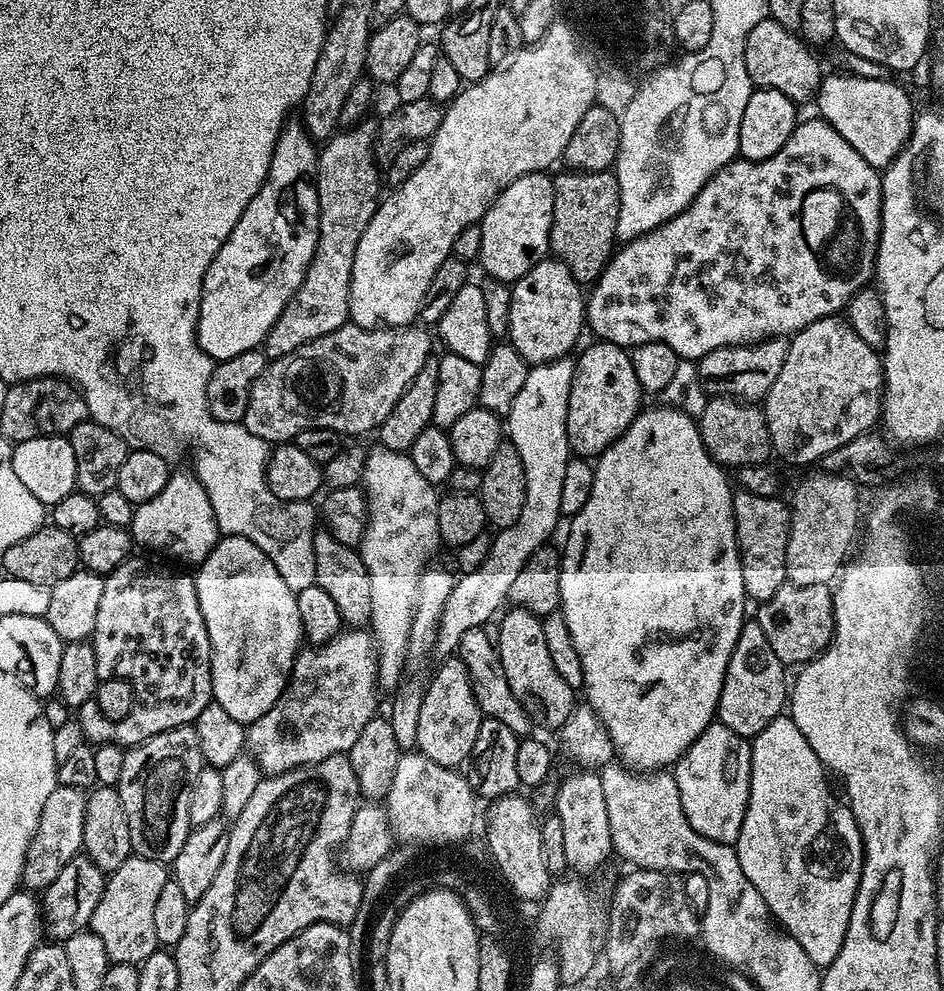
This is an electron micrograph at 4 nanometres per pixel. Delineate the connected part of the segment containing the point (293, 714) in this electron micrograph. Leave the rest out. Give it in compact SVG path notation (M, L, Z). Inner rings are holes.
M356 626L351 630L341 630L328 644L308 646L297 652L288 684L283 694L258 718L246 728L246 748L261 773L277 776L295 768L305 768L307 764L317 764L331 756L347 754L358 742L362 726L377 715L376 690L377 656L376 642L371 631Z

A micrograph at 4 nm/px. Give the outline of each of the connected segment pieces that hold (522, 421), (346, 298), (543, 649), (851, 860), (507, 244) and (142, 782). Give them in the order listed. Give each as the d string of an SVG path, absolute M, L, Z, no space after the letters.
M571 355L551 360L545 364L533 364L526 374L526 383L514 398L506 417L506 436L522 458L522 470L526 474L526 502L522 502L522 514L518 522L499 529L491 537L488 556L478 570L463 573L455 581L450 596L442 606L437 626L434 652L447 658L459 649L462 634L471 628L484 628L505 607L518 574L539 548L545 547L556 532L556 523L562 520L562 477L570 459L566 438L566 410L570 402L570 386L574 378L576 361Z
M361 122L337 131L331 140L319 149L316 161L316 189L318 190L318 210L320 225L318 226L318 246L314 250L314 258L306 270L306 278L302 278L302 286L290 298L286 310L274 322L270 334L262 345L264 355L280 352L283 356L306 346L306 342L314 342L314 338L322 338L322 334L330 334L342 325L349 323L348 303L350 302L350 278L354 270L355 251L358 242L362 242L362 234L366 226L370 226L370 218L374 218L376 207L382 199L382 172L378 167L374 145L378 135L375 123Z
M523 606L510 608L499 617L498 640L495 642L496 649L500 651L502 670L506 670L506 680L514 690L514 698L518 698L518 702L533 722L539 727L541 724L544 728L563 729L573 708L577 707L577 693L570 686L566 686L564 679L558 675L553 659L550 658L543 619Z
M791 715L776 716L774 722L770 722L770 726L766 726L766 730L751 737L750 743L752 746L750 798L746 802L746 818L742 818L742 830L734 845L738 854L738 862L742 866L742 874L746 874L746 878L750 878L750 882L754 882L754 890L758 890L758 894L762 894L775 923L788 935L793 936L798 942L798 946L802 946L802 950L806 950L806 958L810 958L810 962L814 962L817 968L823 970L830 962L834 962L834 958L838 958L838 950L842 950L842 942L846 938L846 926L850 926L850 910L854 906L854 898L864 865L864 839L860 837L860 827L856 824L854 814L848 809L847 803L839 795L836 797L832 793L832 788L828 785L830 776L824 763L818 758L818 754L814 754L810 742L806 742L806 738L802 735L802 730L798 730L798 726L794 726Z
M547 171L522 174L506 190L502 190L481 218L482 250L478 264L488 271L494 280L514 282L522 278L539 260L550 252L550 230L554 214L553 177Z
M183 724L174 730L166 730L146 742L129 747L124 753L122 778L114 785L122 798L122 810L126 810L126 826L130 826L130 842L135 855L156 860L165 866L178 857L193 829L190 822L190 794L194 794L194 782L206 767L204 755L198 746L198 734L191 724Z

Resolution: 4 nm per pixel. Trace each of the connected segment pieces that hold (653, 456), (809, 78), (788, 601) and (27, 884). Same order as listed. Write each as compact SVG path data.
M645 407L634 418L631 426L595 461L594 490L590 490L586 506L582 506L582 510L571 517L569 524L572 525L568 528L568 537L560 552L558 578L558 611L566 618L566 626L570 626L570 638L574 638L574 650L578 650L578 658L582 658L582 696L588 699L585 700L587 707L593 708L606 726L615 755L624 767L637 772L655 772L675 765L680 755L692 745L694 738L698 738L698 734L702 734L702 730L706 730L706 726L717 719L716 707L722 694L722 682L726 678L726 666L730 662L730 654L734 654L734 642L738 642L738 634L746 619L740 550L736 546L735 524L732 520L734 488L728 485L725 469L706 450L700 437L699 423L679 407L664 407L668 408Z
M765 18L758 22L758 26L754 26L754 30L750 30L750 34L746 34L746 74L750 74L756 88L782 90L786 98L797 102L811 101L820 89L822 79L820 60L814 53L796 32L788 32L778 26L778 22Z
M785 582L781 588L774 590L769 600L763 601L754 612L754 619L762 626L762 634L766 634L766 642L770 642L770 650L778 654L780 661L786 666L803 666L814 657L820 655L832 640L832 630L836 623L832 614L832 588L828 584L814 586L798 586Z
M57 783L56 789L46 798L42 806L42 818L38 822L38 830L32 836L28 853L24 859L24 875L22 884L28 890L43 890L58 878L58 870L66 866L66 862L81 855L84 846L84 819L86 818L85 789L75 788Z

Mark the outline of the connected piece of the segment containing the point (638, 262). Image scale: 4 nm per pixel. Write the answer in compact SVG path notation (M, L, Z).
M819 118L801 119L790 138L786 138L786 146L782 146L778 154L765 160L733 158L710 178L710 182L706 182L706 186L702 186L690 207L653 232L647 232L646 235L617 247L608 265L587 293L587 327L590 332L592 328L596 335L593 337L605 344L616 344L620 348L631 350L646 342L662 342L670 346L670 350L674 350L680 359L699 362L706 354L719 348L750 344L757 340L788 338L810 326L810 322L837 315L841 310L847 309L850 298L854 298L854 294L874 276L876 248L880 245L880 177L881 173L872 168L870 162L866 162L866 158L862 158L862 154L858 154L858 150L854 150L854 146L850 146L842 134L838 134L838 130L834 130L834 126Z

